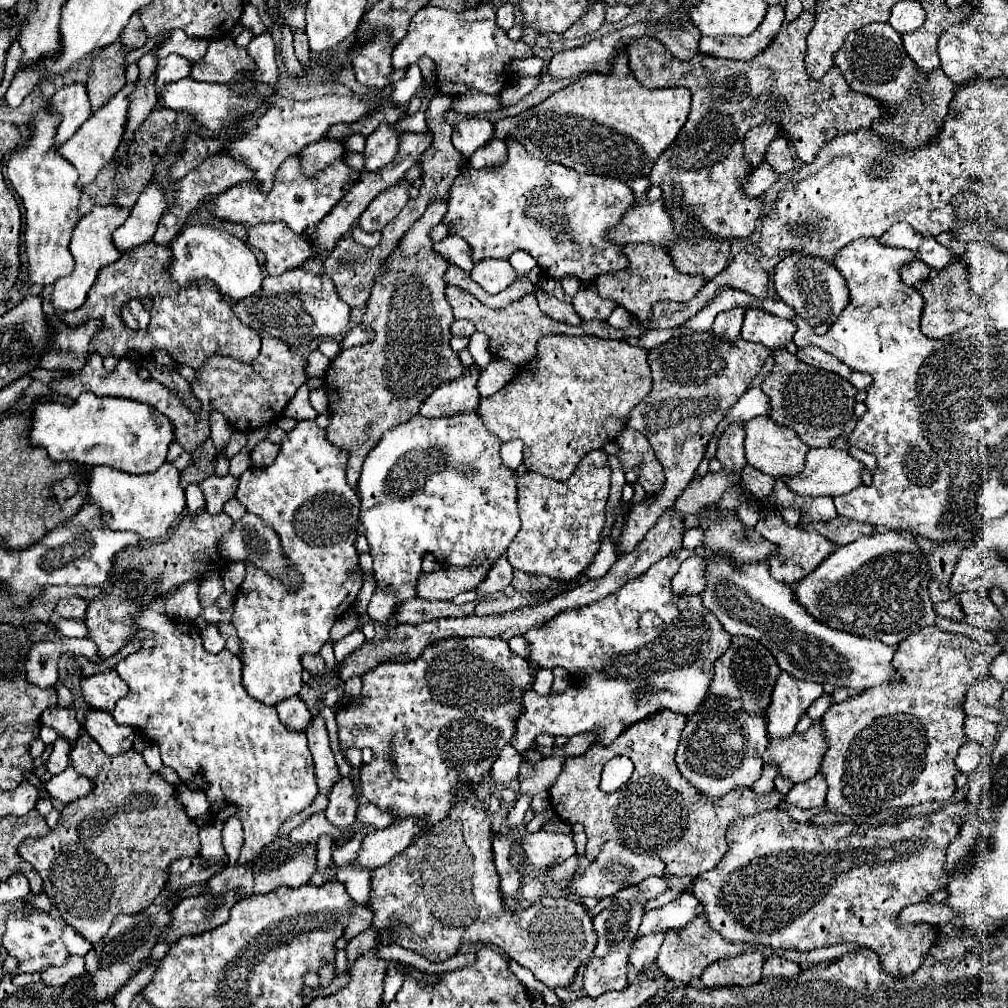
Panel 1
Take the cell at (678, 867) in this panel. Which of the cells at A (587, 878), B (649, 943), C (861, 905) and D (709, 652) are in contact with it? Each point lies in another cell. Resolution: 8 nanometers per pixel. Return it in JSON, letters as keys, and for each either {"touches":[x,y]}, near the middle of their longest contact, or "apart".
{"A":{"touches":[632,851]},"B":"apart","C":{"touches":[729,827]},"D":{"touches":[641,721]}}

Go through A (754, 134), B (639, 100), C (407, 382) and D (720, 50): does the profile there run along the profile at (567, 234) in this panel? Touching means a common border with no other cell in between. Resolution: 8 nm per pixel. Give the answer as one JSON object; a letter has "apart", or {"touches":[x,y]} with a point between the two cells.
{"A":"apart","B":{"touches":[563,163]},"C":{"touches":[447,210]},"D":"apart"}

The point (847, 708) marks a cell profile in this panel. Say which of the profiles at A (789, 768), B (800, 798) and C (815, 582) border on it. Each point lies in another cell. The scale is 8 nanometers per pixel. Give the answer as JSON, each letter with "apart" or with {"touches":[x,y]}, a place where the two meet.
{"A":{"touches":[826,745]},"B":{"touches":[826,786]},"C":{"touches":[915,632]}}

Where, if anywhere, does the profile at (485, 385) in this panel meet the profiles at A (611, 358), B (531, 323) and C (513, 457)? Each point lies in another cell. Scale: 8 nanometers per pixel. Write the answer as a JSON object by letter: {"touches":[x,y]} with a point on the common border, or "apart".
{"A":{"touches":[503,385]},"B":{"touches":[506,360]},"C":"apart"}

